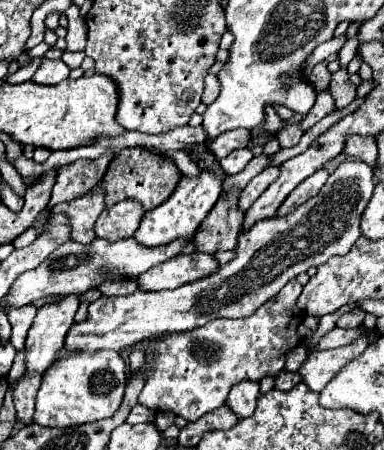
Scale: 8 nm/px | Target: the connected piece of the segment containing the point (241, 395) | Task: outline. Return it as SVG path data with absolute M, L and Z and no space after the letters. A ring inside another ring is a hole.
M242 381L240 385L232 387L232 391L226 399L226 405L242 419L242 417L248 417L254 413L258 395L260 395L260 387L256 381Z

